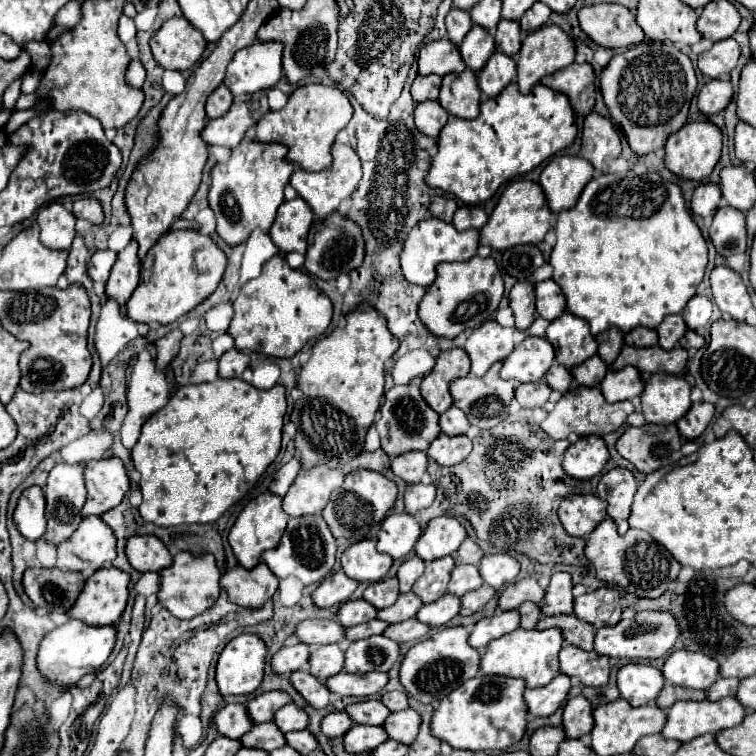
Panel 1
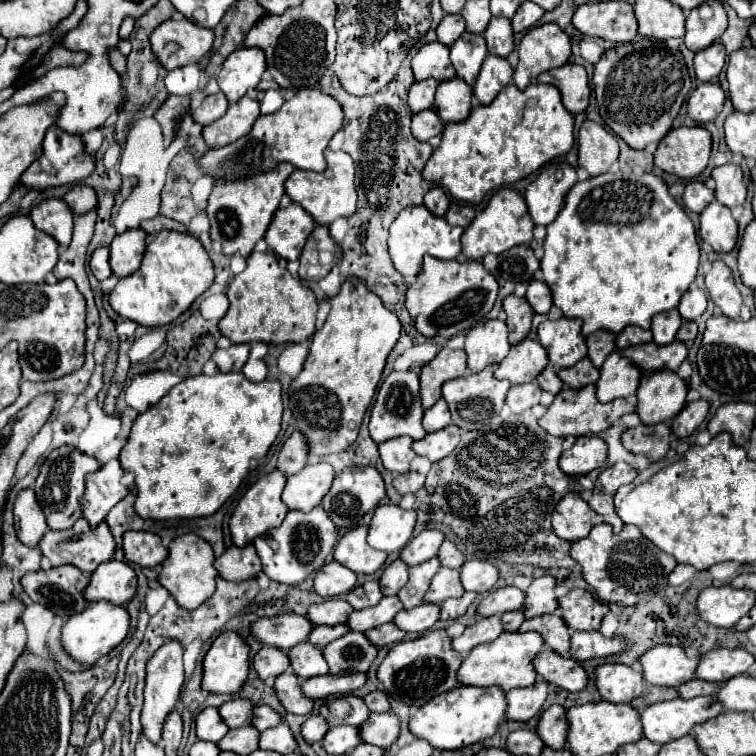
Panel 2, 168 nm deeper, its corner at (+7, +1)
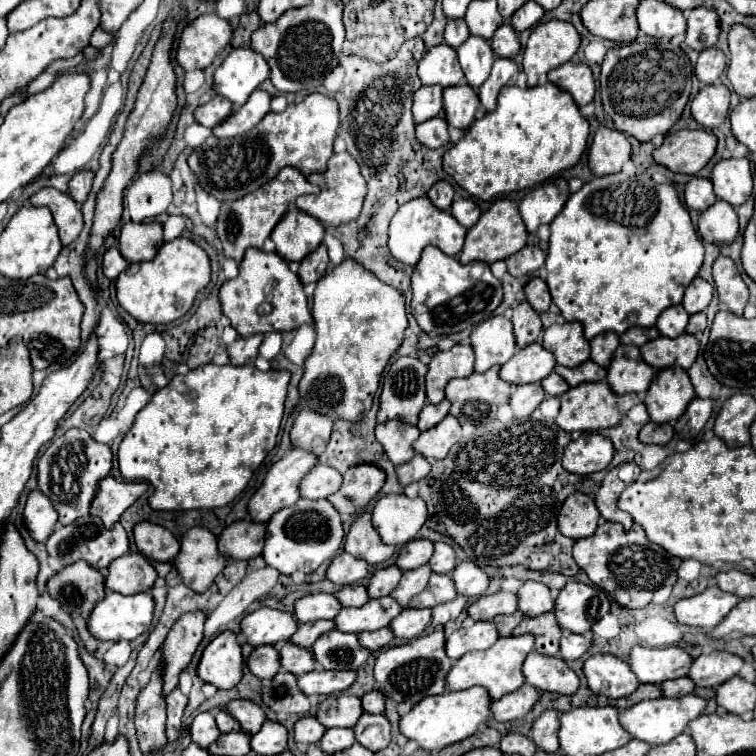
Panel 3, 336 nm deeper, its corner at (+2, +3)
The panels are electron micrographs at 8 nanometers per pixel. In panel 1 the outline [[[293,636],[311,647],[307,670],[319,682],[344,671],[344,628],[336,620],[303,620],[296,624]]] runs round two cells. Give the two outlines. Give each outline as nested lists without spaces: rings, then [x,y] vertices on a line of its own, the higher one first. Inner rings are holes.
[[[326,618],[307,619],[297,623],[293,636],[310,647],[345,643],[344,628],[336,620]]]
[[[340,644],[312,646],[308,655],[307,670],[319,682],[341,673],[344,667],[344,647]]]

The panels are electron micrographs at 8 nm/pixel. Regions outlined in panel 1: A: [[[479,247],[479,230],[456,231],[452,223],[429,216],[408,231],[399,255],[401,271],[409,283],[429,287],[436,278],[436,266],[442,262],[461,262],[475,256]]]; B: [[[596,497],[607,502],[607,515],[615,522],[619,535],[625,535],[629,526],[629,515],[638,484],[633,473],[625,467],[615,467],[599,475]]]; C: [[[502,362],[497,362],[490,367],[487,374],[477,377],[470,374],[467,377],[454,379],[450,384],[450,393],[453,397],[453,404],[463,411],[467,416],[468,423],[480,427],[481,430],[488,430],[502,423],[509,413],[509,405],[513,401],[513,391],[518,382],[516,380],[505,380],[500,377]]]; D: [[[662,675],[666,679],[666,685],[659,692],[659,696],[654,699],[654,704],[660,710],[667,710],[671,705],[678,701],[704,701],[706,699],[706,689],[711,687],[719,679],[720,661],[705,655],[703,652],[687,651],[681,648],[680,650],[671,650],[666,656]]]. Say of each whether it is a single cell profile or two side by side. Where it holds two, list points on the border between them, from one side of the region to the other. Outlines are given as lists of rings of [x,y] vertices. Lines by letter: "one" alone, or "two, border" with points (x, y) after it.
A: one
B: one
C: one
D: two, border (666, 682), (670, 681), (675, 685), (705, 690)

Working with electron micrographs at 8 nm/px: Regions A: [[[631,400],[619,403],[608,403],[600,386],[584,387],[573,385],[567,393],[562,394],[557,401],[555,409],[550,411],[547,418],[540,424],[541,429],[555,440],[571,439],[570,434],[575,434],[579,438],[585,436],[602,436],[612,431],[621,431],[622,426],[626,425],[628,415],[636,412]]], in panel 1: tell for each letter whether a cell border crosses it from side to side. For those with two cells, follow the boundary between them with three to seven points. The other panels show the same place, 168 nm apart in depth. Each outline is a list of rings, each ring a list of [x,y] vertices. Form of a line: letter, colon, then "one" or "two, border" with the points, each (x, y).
A: one

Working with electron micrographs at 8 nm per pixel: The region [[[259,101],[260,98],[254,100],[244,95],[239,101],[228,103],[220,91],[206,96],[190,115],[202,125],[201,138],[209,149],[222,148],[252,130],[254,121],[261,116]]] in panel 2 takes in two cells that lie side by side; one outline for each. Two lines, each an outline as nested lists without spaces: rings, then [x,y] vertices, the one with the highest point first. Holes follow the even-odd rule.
[[[220,92],[215,94],[210,94],[202,100],[202,104],[198,108],[194,108],[190,112],[191,117],[194,119],[194,122],[201,124],[202,127],[215,122],[218,118],[223,117],[228,109],[228,100],[225,98],[225,95]]]
[[[246,95],[239,101],[229,103],[223,117],[202,128],[201,138],[209,149],[222,148],[233,144],[252,130],[254,121],[261,116],[260,98],[252,99]]]

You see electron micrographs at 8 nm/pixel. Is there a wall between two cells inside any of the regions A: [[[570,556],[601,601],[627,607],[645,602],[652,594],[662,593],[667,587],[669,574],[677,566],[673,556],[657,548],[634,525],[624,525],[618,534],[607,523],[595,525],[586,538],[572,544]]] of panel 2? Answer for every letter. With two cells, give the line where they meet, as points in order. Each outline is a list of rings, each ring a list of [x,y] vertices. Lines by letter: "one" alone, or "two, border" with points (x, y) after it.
A: one

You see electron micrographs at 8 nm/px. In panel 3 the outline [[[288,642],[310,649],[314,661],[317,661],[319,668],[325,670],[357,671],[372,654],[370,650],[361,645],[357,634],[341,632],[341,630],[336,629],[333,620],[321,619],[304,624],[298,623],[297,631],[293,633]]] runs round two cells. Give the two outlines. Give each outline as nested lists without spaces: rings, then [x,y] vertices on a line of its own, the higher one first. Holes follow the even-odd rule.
[[[321,619],[304,624],[298,623],[297,631],[293,633],[293,636],[289,638],[288,642],[310,649],[310,646],[314,644],[315,640],[317,640],[323,632],[328,632],[328,630],[331,629],[336,629],[333,620]]]
[[[331,629],[323,632],[310,646],[314,661],[325,670],[355,670],[371,656],[359,642],[358,635]]]

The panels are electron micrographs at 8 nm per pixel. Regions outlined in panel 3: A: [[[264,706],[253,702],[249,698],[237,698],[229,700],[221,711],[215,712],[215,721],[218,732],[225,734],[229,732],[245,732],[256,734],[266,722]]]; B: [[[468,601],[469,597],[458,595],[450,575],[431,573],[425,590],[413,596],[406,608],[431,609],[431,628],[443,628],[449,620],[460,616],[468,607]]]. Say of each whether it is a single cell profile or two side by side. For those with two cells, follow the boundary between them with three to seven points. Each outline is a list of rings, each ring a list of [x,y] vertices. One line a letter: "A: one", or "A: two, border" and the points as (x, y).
A: two, border (221, 711), (226, 711), (236, 721), (241, 730)
B: two, border (457, 594), (454, 598), (438, 603), (431, 609)

